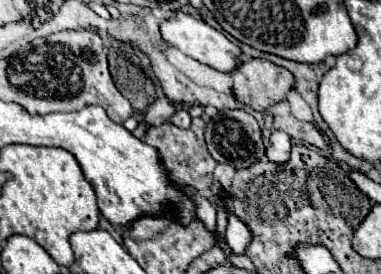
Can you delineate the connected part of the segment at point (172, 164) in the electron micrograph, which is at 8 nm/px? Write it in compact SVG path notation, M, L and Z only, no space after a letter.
M193 118L191 126L185 128L177 128L171 122L165 122L161 126L151 126L143 138L145 144L153 146L159 150L161 156L161 164L163 168L169 172L169 176L177 182L185 182L187 186L193 186L197 190L205 190L213 186L213 168L215 168L215 160L211 158L211 154L205 148L205 122L201 118Z

